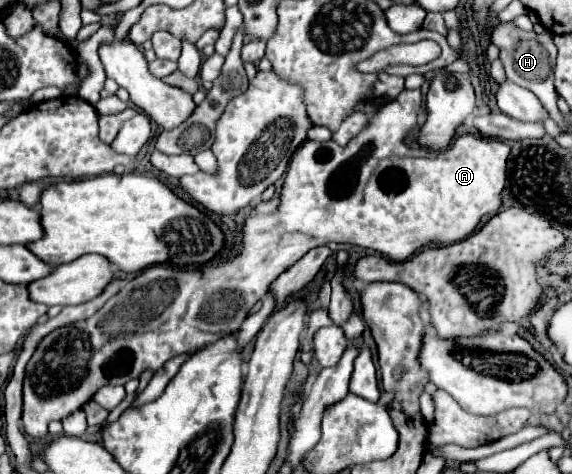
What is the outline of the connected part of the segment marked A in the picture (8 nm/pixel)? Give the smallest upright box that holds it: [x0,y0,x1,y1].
[23,90,509,438]

